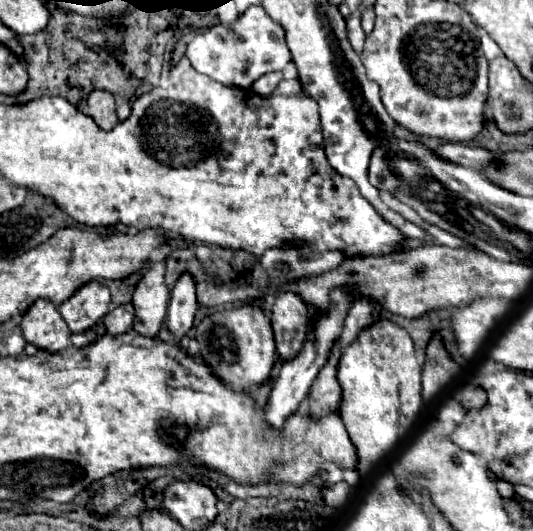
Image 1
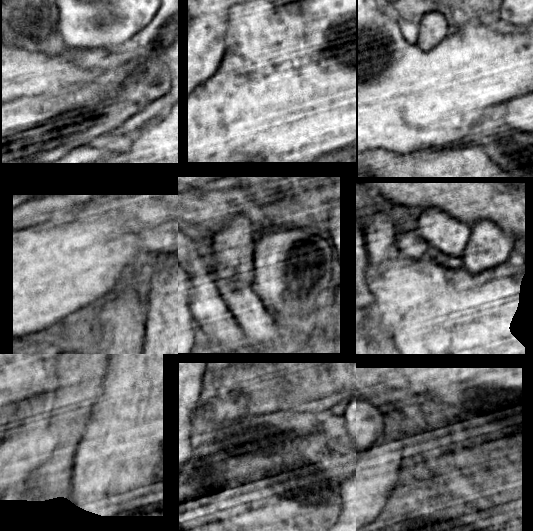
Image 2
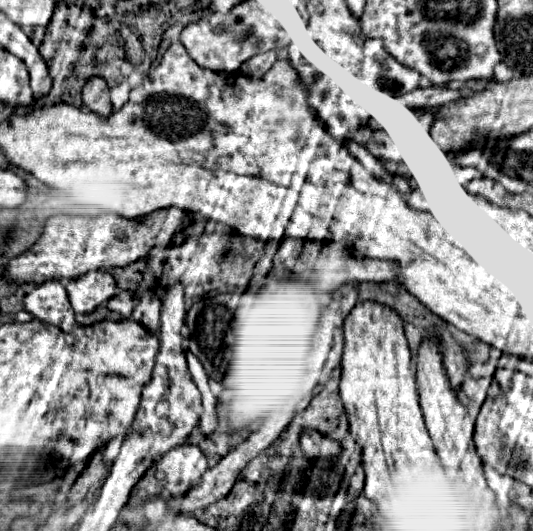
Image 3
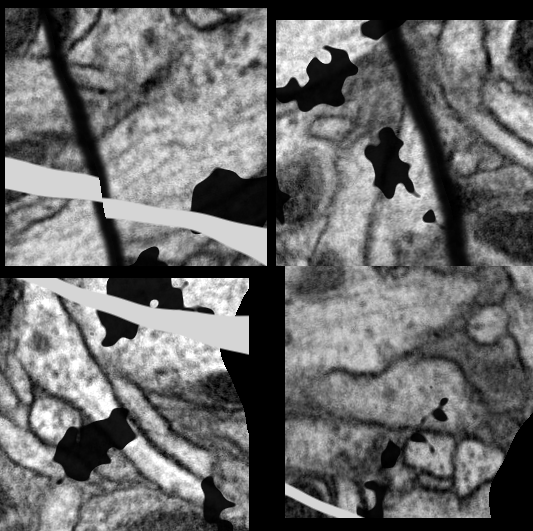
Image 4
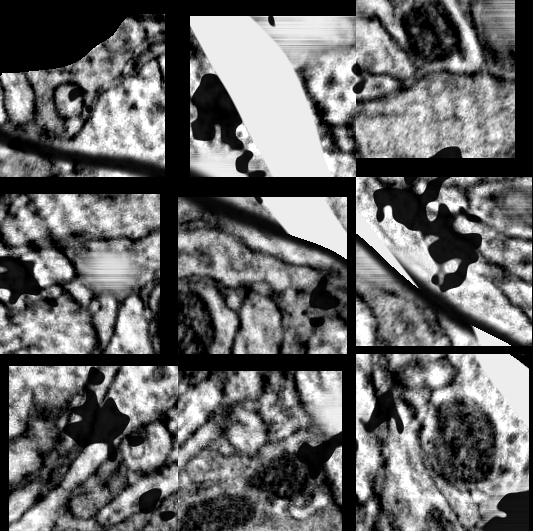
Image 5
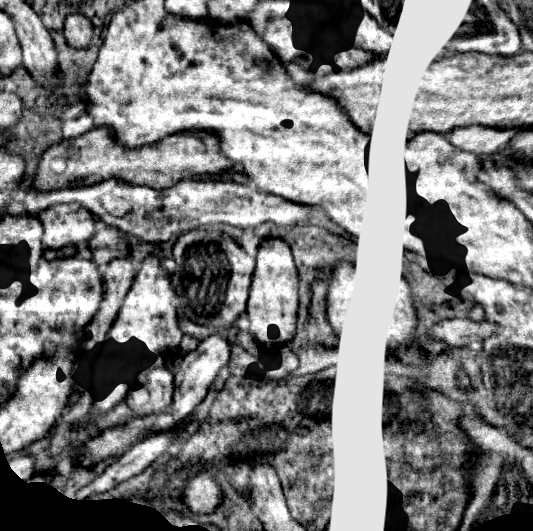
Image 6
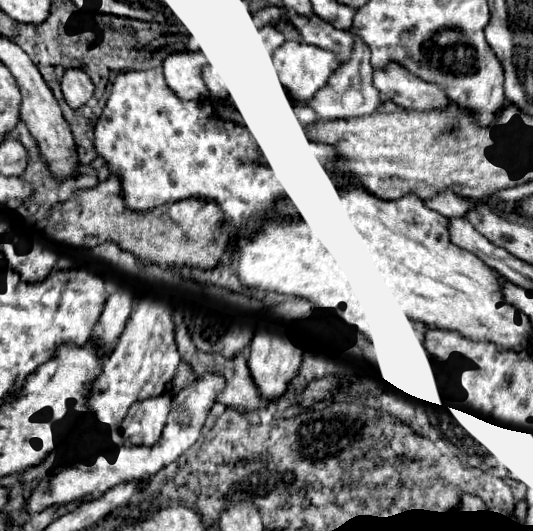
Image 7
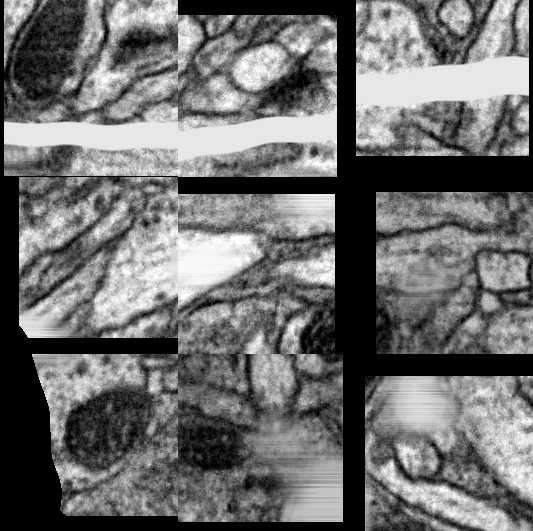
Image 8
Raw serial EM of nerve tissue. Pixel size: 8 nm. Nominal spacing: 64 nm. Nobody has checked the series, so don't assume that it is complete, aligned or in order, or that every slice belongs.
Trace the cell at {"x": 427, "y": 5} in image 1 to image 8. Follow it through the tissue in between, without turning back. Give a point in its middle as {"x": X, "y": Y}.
{"x": 161, "y": 24}

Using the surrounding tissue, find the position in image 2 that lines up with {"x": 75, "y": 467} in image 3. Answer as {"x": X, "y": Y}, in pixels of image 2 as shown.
{"x": 460, "y": 410}

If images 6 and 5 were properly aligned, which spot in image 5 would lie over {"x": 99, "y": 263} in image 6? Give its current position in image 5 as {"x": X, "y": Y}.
{"x": 83, "y": 307}

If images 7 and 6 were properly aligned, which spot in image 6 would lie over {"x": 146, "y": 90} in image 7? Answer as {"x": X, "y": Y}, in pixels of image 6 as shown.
{"x": 145, "y": 25}

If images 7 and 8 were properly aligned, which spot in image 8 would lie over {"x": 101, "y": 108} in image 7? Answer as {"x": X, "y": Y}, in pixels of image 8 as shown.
{"x": 433, "y": 34}

